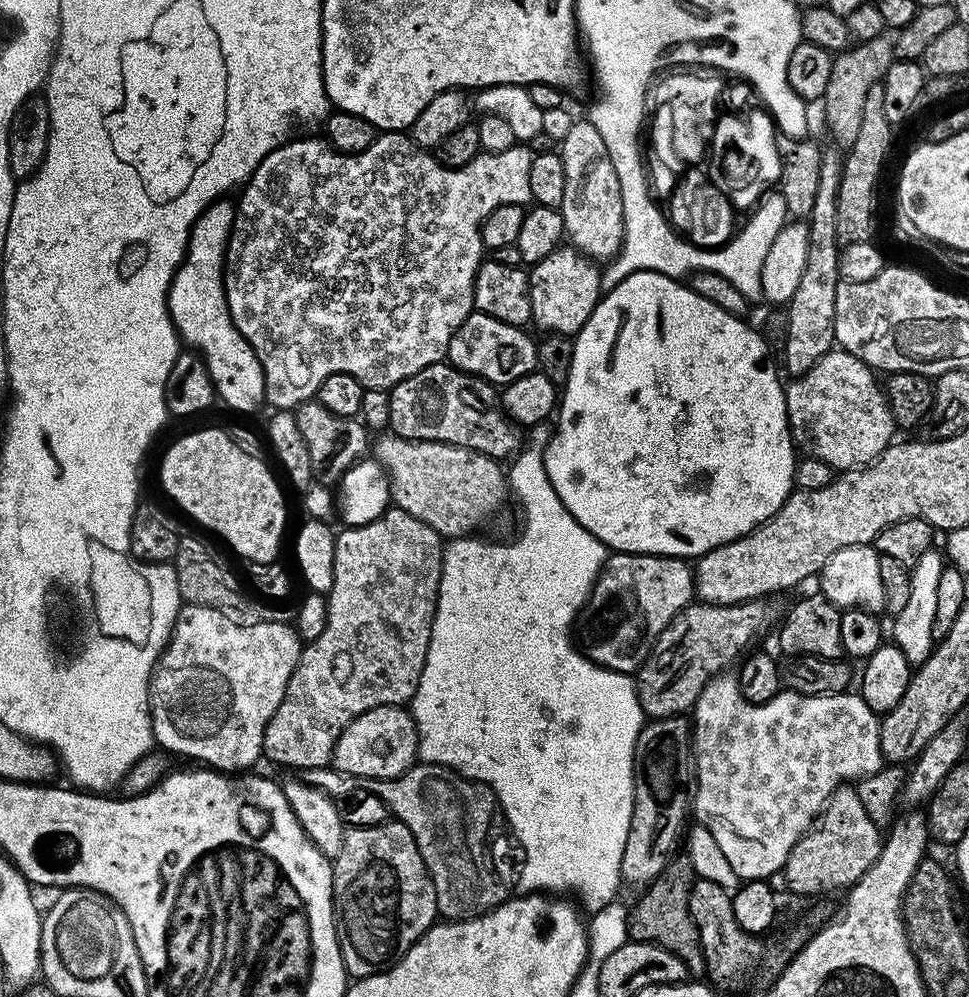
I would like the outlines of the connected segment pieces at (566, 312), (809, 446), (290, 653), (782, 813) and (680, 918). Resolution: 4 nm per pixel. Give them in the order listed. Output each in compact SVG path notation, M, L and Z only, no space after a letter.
M571 246L555 248L550 254L546 254L546 258L542 258L542 262L531 265L528 281L530 282L531 323L537 324L544 334L571 337L580 331L580 327L590 318L594 306L602 299L602 272L597 261Z
M833 348L809 372L791 379L785 396L793 443L840 472L879 459L893 441L896 427L876 379L868 364L841 348Z
M184 604L172 634L152 673L150 711L152 735L165 753L177 752L225 774L252 770L262 760L264 731L284 697L290 674L300 661L302 641L284 624L239 624L229 613L197 604Z
M721 674L696 699L694 715L694 816L696 812L697 821L714 834L714 842L744 882L777 875L792 847L824 811L832 791L845 782L873 776L886 764L880 750L881 717L851 691L803 696L780 690L765 704L751 704L740 693L737 677Z
M686 854L673 855L667 866L658 874L658 878L643 889L640 901L628 909L628 939L638 944L657 944L660 948L670 950L688 968L689 977L700 978L708 971L706 954L702 954L702 938L698 938L698 926L694 926L694 918L690 914L690 890L696 883L698 874Z

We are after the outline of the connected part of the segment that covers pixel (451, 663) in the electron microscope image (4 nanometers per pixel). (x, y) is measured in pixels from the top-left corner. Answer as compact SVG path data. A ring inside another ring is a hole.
M526 448L511 461L512 469L509 467L506 472L511 495L516 495L517 502L524 507L524 525L521 526L520 533L505 544L472 540L476 538L456 538L444 549L444 565L440 575L440 591L436 594L436 617L432 623L432 637L418 690L410 701L410 711L416 723L416 732L420 736L418 756L421 761L445 764L453 772L459 772L467 779L475 780L478 784L487 784L496 795L499 811L524 851L524 865L521 866L520 872L518 868L519 887L521 884L523 891L528 894L536 894L541 890L548 894L568 894L564 892L573 888L584 899L585 906L589 908L588 912L593 914L615 901L618 896L616 891L619 890L620 884L622 885L622 854L626 850L626 838L630 834L630 822L636 801L636 739L645 726L646 717L636 697L633 677L623 672L611 672L610 669L602 668L588 659L574 643L573 633L572 636L568 633L571 628L573 631L578 613L587 605L592 586L610 552L603 542L594 538L594 534L590 534L590 530L586 530L576 521L574 514L566 510L562 498L558 498L544 470L544 448Z

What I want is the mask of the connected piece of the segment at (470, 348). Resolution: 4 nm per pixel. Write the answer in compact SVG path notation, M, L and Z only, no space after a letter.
M473 311L458 326L454 338L450 338L447 363L458 370L469 372L471 376L480 376L493 386L503 386L522 378L527 372L535 372L538 368L538 344L527 336L524 328L515 328L506 322L498 322L498 318L490 318L490 314Z

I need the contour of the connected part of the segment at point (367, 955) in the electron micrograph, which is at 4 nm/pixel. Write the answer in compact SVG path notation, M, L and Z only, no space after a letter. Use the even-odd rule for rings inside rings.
M392 818L382 824L349 827L345 831L344 845L332 864L332 906L344 970L356 980L393 968L437 923L438 898L434 894L434 882L428 876L426 862L422 862L414 834L410 834L401 820Z

